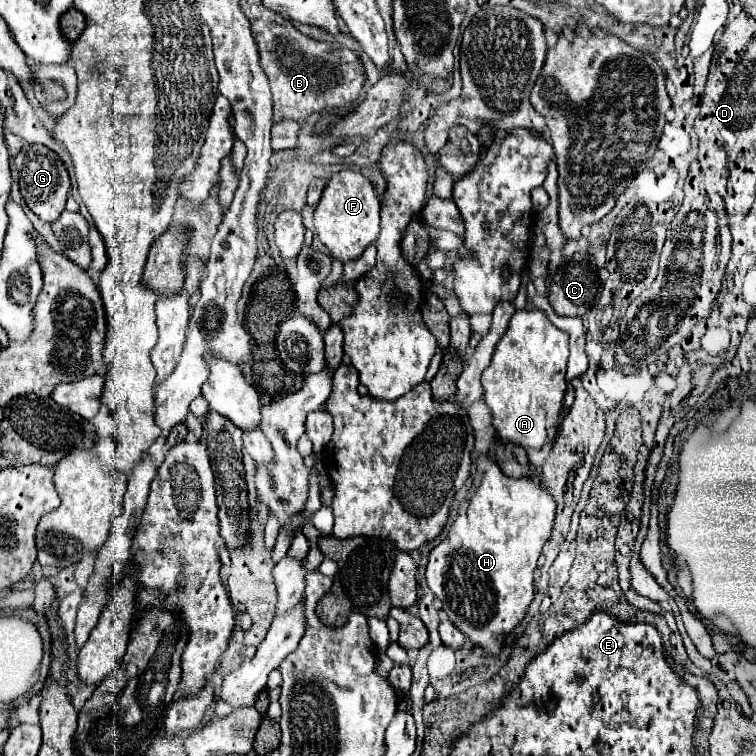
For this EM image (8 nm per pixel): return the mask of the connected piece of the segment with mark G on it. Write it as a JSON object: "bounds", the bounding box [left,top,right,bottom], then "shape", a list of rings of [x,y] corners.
{"bounds":[15,145,71,223],"shape":[[[23,145],[23,149],[17,153],[15,157],[15,167],[19,171],[19,187],[21,187],[21,195],[27,203],[27,207],[43,221],[47,223],[55,223],[59,219],[59,215],[65,209],[65,201],[67,201],[67,193],[71,187],[67,169],[63,165],[63,161],[59,159],[59,155],[55,151],[51,151],[45,145]]]}

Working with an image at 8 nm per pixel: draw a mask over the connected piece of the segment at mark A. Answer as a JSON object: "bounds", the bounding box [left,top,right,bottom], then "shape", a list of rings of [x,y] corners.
{"bounds":[481,309,569,449],"shape":[[[541,309],[517,311],[509,323],[507,333],[495,347],[491,365],[483,371],[481,383],[485,389],[485,403],[493,415],[493,427],[501,443],[521,445],[523,449],[543,449],[555,441],[559,425],[563,421],[563,401],[565,401],[565,371],[569,357],[569,335],[557,329]]]}

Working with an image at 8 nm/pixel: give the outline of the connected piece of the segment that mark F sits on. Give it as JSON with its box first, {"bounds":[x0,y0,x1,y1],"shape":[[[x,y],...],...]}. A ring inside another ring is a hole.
{"bounds":[315,171,381,261],"shape":[[[339,171],[335,173],[315,209],[315,229],[319,233],[321,243],[331,251],[331,255],[339,261],[357,259],[379,235],[379,211],[381,203],[375,195],[371,181],[357,171]]]}

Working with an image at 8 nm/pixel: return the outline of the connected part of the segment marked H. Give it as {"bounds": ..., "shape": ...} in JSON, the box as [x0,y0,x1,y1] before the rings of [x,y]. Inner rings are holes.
{"bounds":[427,457,555,655],"shape":[[[481,457],[473,477],[475,489],[461,505],[455,523],[447,537],[431,551],[427,565],[427,585],[441,599],[449,621],[465,635],[471,647],[483,649],[485,655],[499,655],[505,637],[525,619],[525,613],[535,597],[535,569],[541,549],[551,535],[555,501],[543,487],[539,477],[511,479],[501,473],[491,457]]]}

